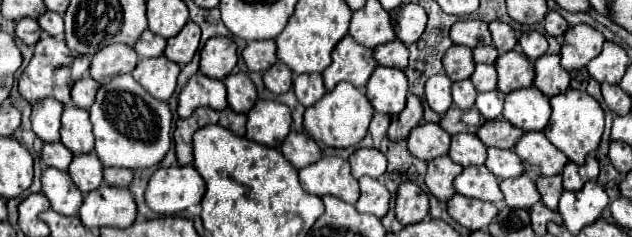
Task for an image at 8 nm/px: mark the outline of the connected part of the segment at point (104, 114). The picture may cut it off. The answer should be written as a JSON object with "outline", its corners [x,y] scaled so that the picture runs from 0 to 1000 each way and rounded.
{"outline":[[[207,312],[182,321],[172,354],[163,354],[153,388],[150,439],[141,456],[150,641],[163,700],[182,709],[239,709],[258,675],[271,616],[271,464],[264,430],[255,430],[233,397],[233,380],[214,346]]]}

